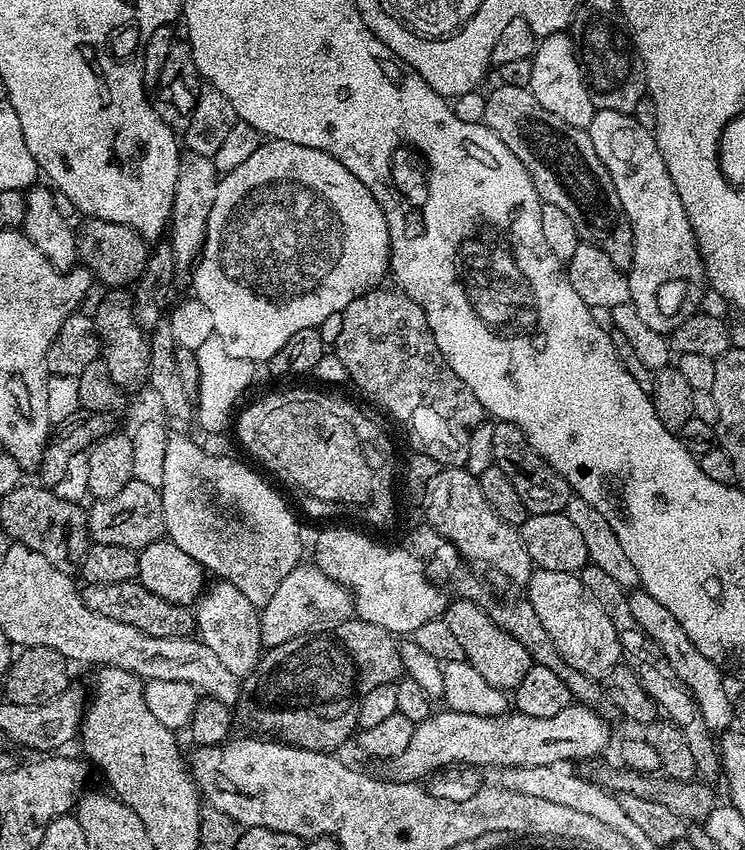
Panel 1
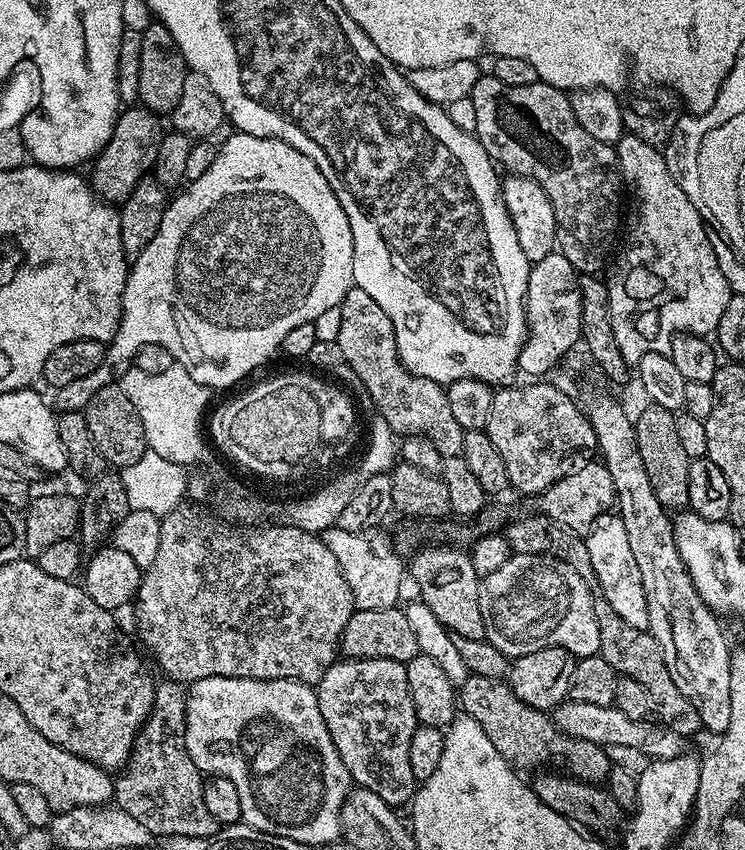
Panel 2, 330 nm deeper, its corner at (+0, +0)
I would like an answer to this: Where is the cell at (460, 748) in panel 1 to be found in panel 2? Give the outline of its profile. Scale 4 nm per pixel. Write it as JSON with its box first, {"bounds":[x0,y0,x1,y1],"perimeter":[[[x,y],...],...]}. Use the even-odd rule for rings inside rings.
{"bounds":[550,698,685,760],"perimeter":[[[569,698],[551,709],[550,715],[552,721],[566,734],[574,738],[586,738],[586,742],[603,744],[605,749],[610,746],[634,746],[634,750],[642,750],[642,754],[646,754],[652,760],[674,758],[685,751],[685,737],[674,734],[674,730],[652,720],[626,718],[626,714],[622,714],[622,710],[614,706],[590,706],[590,702],[578,702]]]}

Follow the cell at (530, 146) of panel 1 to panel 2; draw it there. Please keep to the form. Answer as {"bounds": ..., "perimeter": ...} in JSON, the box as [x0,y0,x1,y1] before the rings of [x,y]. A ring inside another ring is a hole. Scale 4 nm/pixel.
{"bounds":[471,74,622,273],"perimeter":[[[484,74],[474,86],[471,97],[476,119],[474,135],[488,157],[501,169],[508,168],[504,170],[530,178],[538,182],[542,190],[546,190],[546,198],[550,198],[550,206],[554,206],[558,251],[576,267],[577,273],[599,273],[599,268],[607,262],[608,255],[612,252],[616,227],[620,224],[622,181],[615,147],[606,142],[598,142],[594,134],[586,134],[586,130],[578,126],[578,118],[574,118],[572,101],[565,89],[543,82],[530,86],[506,86],[506,82],[498,82],[498,78]]]}

